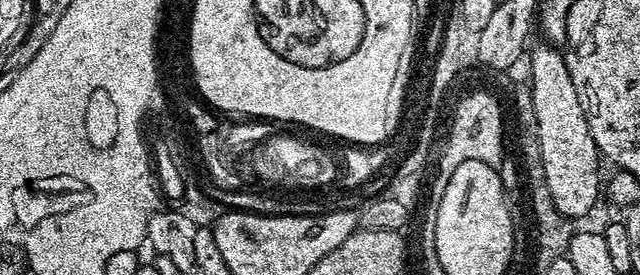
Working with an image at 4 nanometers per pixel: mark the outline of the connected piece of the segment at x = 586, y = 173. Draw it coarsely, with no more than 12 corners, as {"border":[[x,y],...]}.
{"border":[[529,50],[548,190],[577,219],[600,197],[600,154],[565,56]]}

